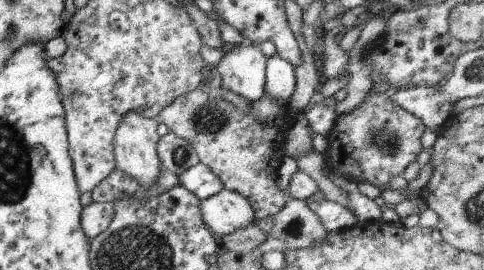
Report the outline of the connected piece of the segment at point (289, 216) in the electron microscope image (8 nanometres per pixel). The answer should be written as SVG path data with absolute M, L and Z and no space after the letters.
M286 198L284 205L273 216L273 224L260 251L281 251L310 248L321 244L327 230L307 203L294 198Z

